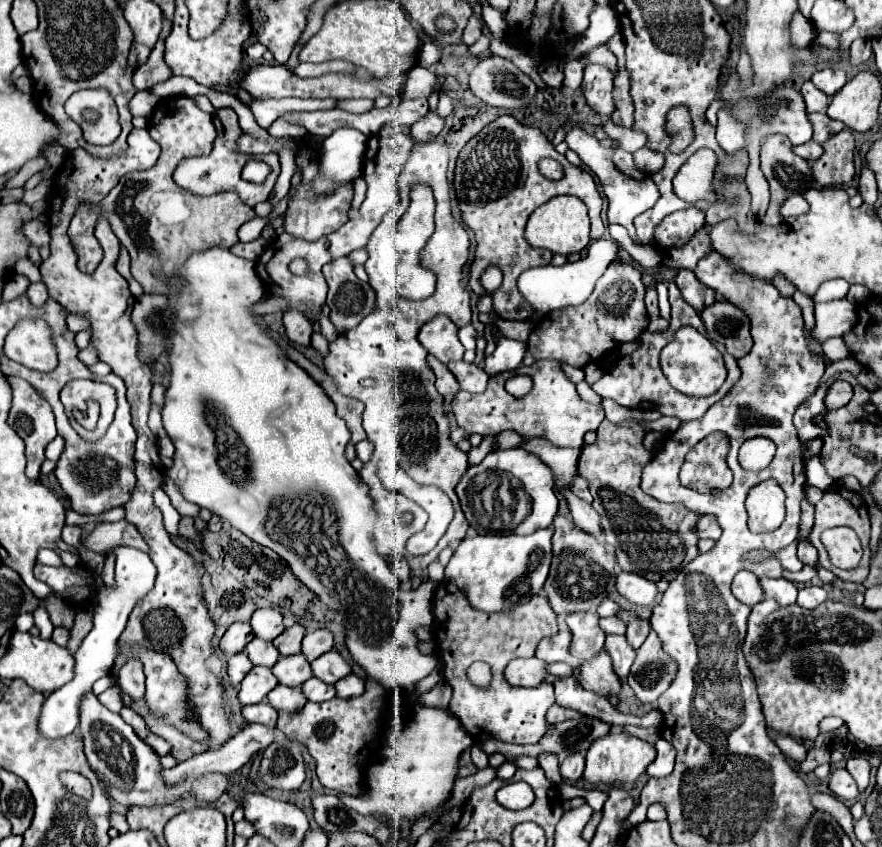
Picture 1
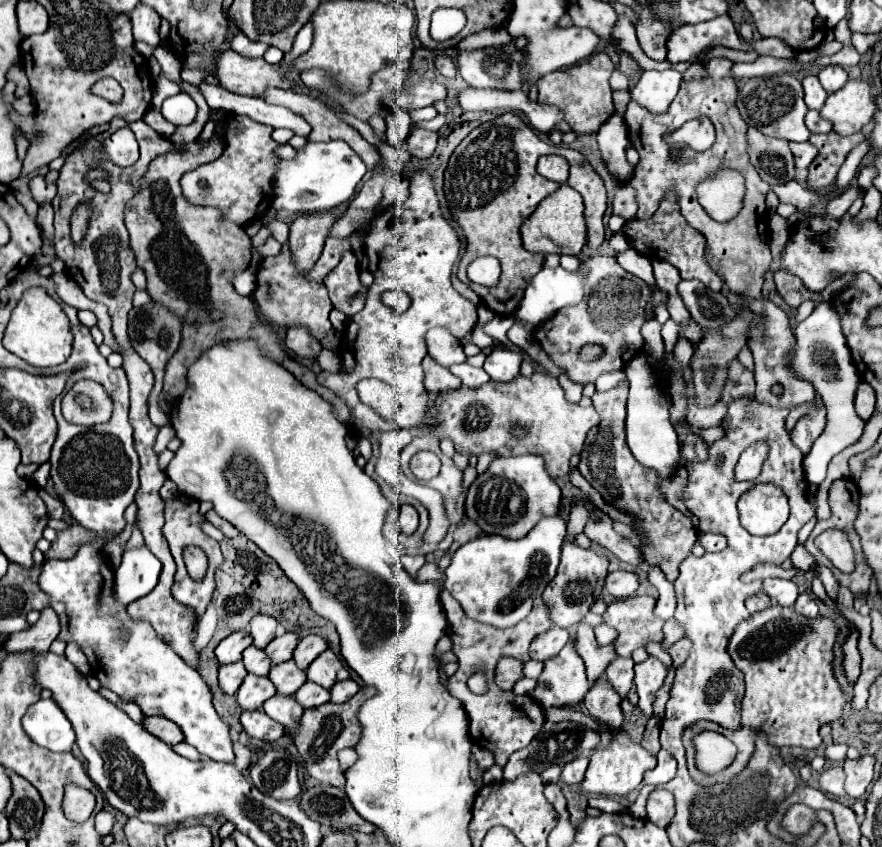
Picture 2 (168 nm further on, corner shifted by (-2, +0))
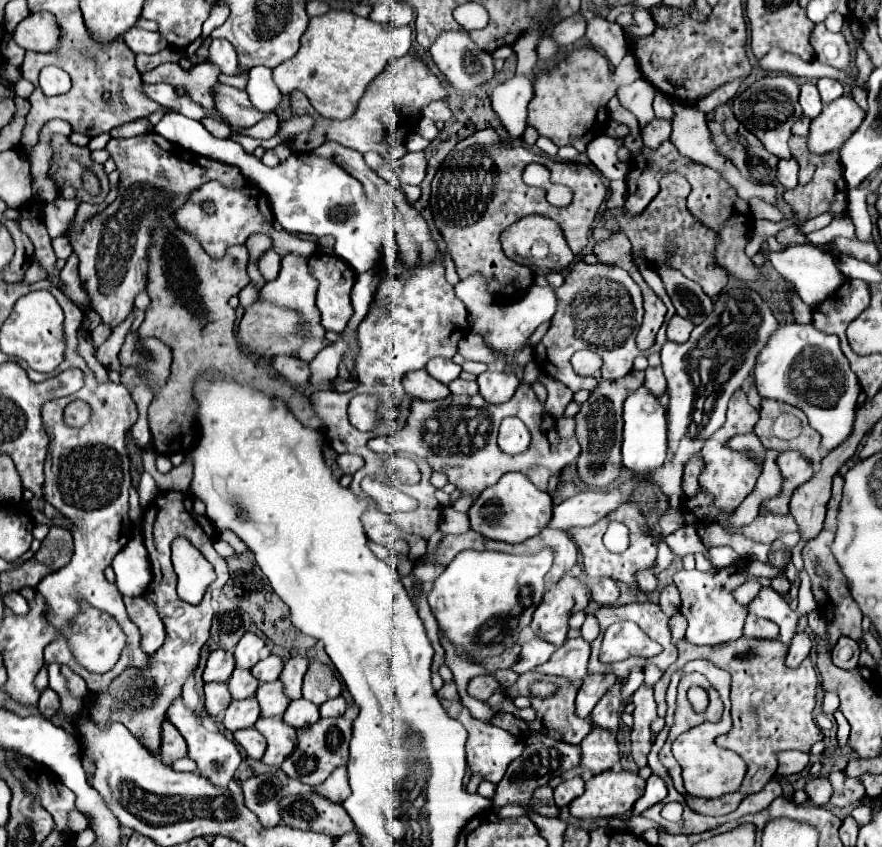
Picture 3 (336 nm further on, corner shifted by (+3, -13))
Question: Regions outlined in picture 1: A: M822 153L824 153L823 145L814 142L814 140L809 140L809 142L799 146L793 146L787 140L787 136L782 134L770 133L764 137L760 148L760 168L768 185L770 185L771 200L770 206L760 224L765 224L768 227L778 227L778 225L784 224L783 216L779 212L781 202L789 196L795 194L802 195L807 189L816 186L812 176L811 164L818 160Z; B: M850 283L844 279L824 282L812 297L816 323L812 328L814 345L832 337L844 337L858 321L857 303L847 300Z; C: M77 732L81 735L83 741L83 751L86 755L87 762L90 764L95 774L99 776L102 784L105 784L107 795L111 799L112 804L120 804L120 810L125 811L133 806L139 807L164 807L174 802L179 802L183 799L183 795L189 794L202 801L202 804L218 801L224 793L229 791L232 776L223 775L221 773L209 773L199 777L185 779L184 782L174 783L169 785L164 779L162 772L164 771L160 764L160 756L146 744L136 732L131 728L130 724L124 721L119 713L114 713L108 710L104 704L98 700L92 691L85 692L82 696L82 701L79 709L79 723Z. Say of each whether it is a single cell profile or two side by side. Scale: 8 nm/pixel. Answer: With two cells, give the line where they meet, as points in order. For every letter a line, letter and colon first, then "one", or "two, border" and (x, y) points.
A: two, border (793, 146), (791, 149), (810, 165)
B: two, border (846, 298), (841, 297), (815, 303)
C: one

